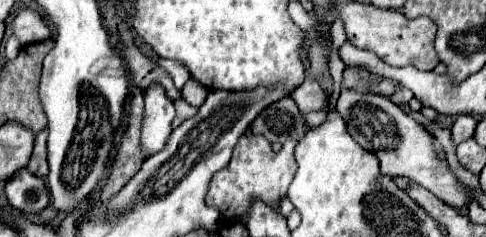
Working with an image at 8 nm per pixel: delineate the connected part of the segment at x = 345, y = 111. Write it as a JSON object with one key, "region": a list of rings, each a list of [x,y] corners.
{"region":[[[342,89],[336,109],[346,121],[348,133],[354,137],[354,141],[378,157],[382,175],[410,177],[418,185],[432,191],[444,203],[452,205],[458,211],[466,211],[470,197],[466,185],[460,183],[458,177],[450,171],[448,161],[440,159],[438,141],[434,139],[434,135],[428,129],[424,129],[424,125],[414,121],[402,107],[394,105],[384,95]]]}

